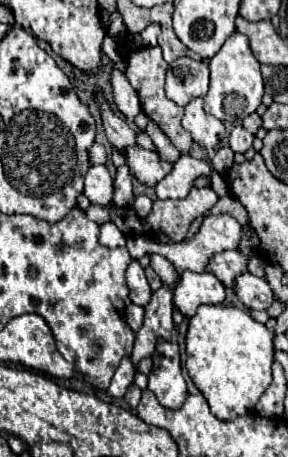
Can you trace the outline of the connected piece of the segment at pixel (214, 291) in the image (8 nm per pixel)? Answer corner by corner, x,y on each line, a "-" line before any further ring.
185,271
175,289
175,305
185,317
193,317
199,305
219,305
225,301
225,287
213,273

